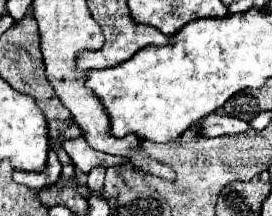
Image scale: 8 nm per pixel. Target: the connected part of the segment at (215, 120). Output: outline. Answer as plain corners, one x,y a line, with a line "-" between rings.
210,114
202,122
198,122
198,126
202,126
202,136
206,136
206,138
246,132
250,128
248,122
228,116
228,114

